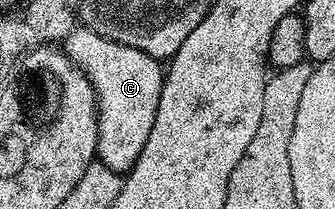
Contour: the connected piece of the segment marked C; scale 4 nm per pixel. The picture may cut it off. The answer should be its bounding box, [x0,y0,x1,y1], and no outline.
[61,25,165,175]

